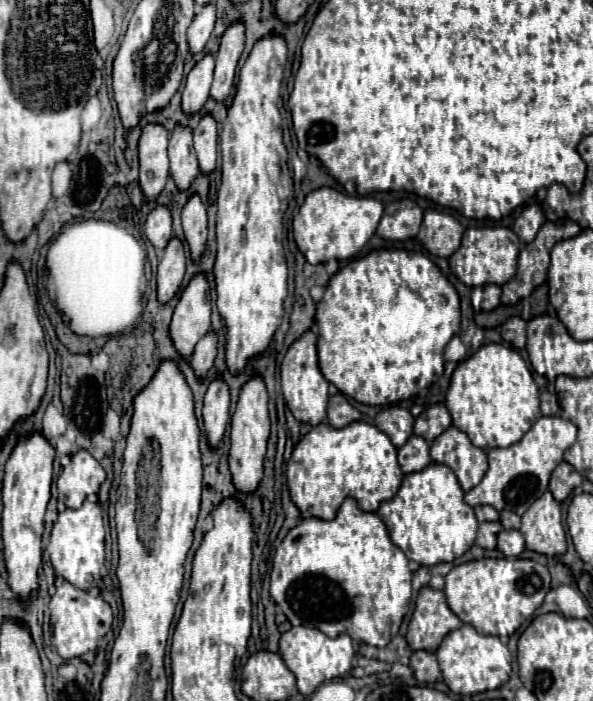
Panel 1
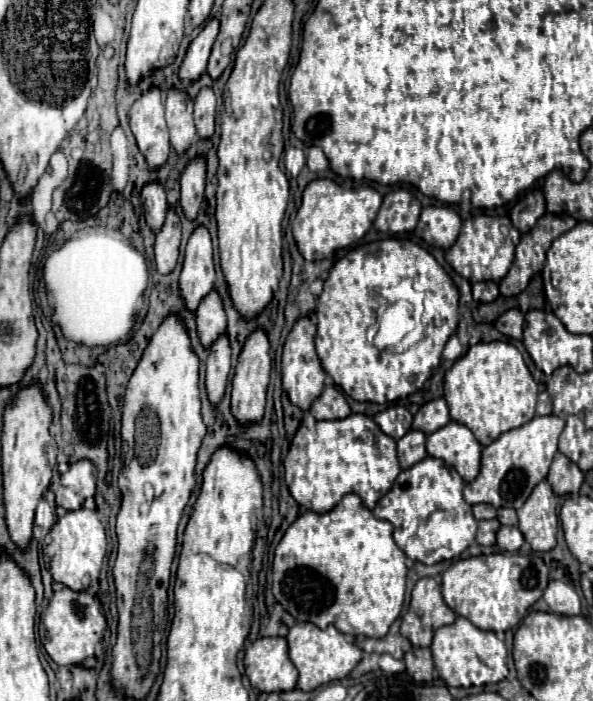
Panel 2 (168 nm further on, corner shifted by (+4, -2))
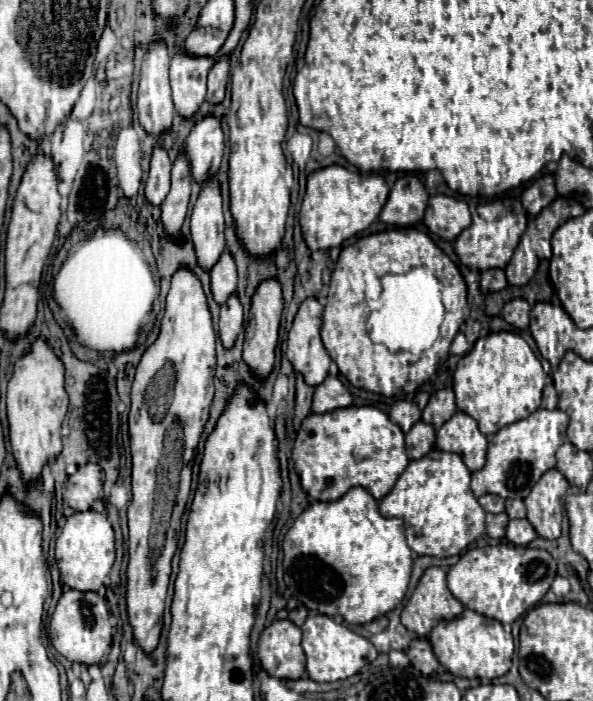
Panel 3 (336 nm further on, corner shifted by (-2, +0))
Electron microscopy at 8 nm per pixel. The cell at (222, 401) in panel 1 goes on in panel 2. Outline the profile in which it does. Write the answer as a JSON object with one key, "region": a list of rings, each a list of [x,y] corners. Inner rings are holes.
{"region":[[[220,337],[208,353],[206,363],[206,393],[212,407],[220,405],[230,373],[230,343],[226,337]]]}

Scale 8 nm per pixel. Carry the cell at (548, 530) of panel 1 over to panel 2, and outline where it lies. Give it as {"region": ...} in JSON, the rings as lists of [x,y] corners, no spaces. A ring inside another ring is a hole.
{"region":[[[540,481],[528,501],[518,509],[520,531],[532,551],[552,551],[556,547],[558,497],[546,481]]]}

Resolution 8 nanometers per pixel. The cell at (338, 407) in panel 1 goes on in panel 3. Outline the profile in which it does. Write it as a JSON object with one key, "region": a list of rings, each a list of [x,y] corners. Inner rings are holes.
{"region":[[[326,377],[314,391],[312,397],[312,411],[314,413],[326,413],[340,407],[350,407],[352,395],[346,391],[342,381],[338,377]]]}

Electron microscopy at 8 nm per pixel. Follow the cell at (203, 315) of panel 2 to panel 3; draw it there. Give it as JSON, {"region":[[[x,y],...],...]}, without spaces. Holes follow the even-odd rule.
{"region":[[[228,249],[222,251],[216,265],[210,269],[210,277],[214,299],[222,305],[228,299],[228,295],[236,289],[236,263]]]}

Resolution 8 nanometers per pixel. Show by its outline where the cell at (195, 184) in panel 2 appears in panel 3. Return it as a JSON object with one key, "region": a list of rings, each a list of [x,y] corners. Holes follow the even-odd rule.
{"region":[[[206,115],[202,121],[198,121],[192,127],[184,147],[192,165],[194,181],[204,183],[208,177],[216,175],[224,151],[224,133],[220,119]]]}

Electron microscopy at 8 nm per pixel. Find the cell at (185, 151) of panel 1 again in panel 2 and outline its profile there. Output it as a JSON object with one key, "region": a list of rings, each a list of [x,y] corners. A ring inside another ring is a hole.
{"region":[[[176,89],[166,93],[166,123],[170,131],[170,145],[176,153],[184,153],[194,141],[198,141],[192,119],[192,101]]]}

